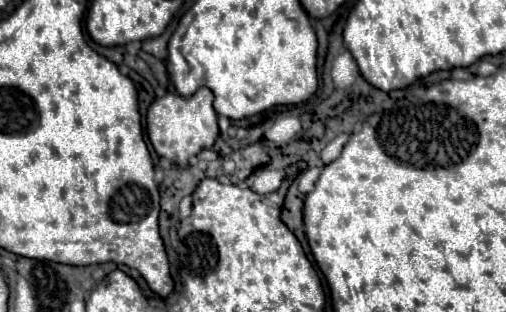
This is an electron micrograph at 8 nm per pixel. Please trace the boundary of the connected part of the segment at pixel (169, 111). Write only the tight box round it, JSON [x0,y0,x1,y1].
[147,86,217,166]

